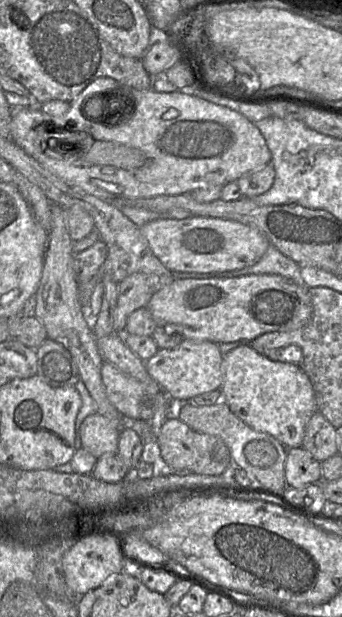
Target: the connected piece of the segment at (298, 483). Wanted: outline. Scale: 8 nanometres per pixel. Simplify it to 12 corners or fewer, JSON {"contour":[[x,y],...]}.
{"contour":[[303,447],[287,448],[287,486],[322,479],[321,462]]}

